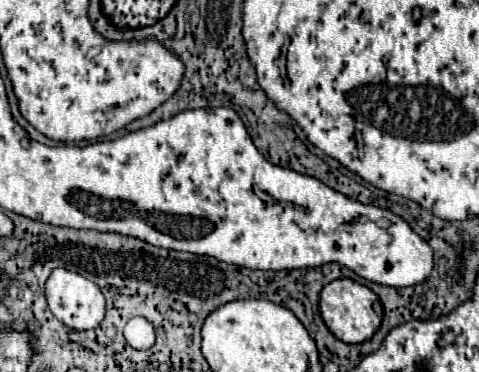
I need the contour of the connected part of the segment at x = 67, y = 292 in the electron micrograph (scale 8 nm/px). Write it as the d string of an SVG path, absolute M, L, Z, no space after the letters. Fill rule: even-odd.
M57 268L51 272L49 280L45 282L45 296L47 296L47 304L51 312L55 314L55 318L61 320L69 328L91 330L91 328L97 328L101 320L105 318L107 304L105 304L105 296L101 288L95 282L83 278L81 274L73 274L65 268Z

